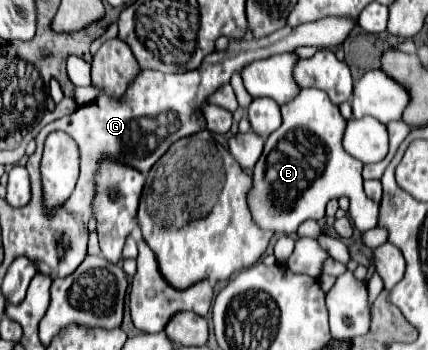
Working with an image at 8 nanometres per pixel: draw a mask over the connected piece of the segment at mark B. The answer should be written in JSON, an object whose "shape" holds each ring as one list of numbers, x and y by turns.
{"shape":[[305,88,295,100,281,106,281,114,283,124,265,140,263,154,253,170,253,190,249,194,253,220,263,230,293,234,305,220,321,220,331,198,347,196,354,227,361,232,375,228,379,224,379,204,363,192,363,164,345,154,341,146,345,118,339,108,329,102,323,90]]}

